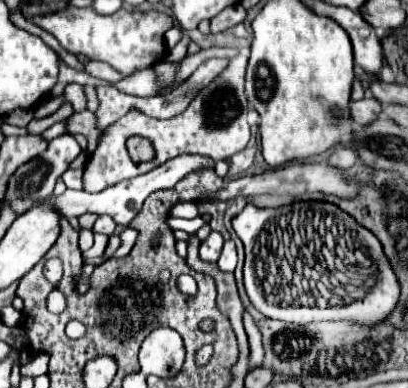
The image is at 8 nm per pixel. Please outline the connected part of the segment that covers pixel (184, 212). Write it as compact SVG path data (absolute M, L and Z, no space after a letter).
M180 202L174 205L169 213L173 217L193 219L199 216L198 209L194 202Z

